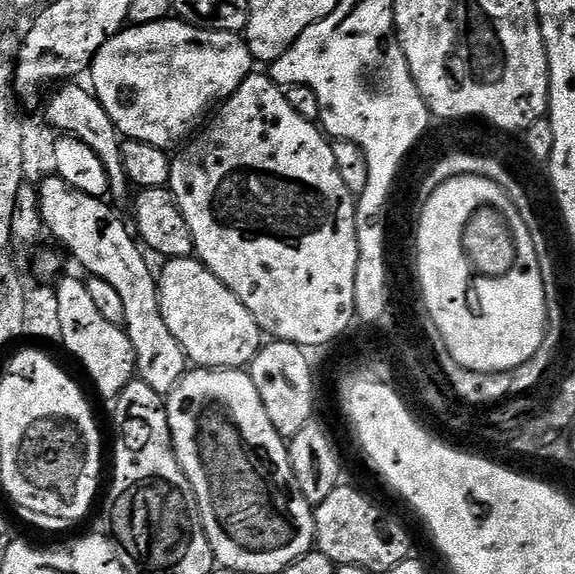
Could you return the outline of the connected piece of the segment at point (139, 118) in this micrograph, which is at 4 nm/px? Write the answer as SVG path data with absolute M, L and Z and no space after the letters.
M168 19L125 27L113 39L109 39L105 47L95 53L89 70L89 85L124 138L170 150L171 145L178 146L196 128L194 125L208 116L207 108L210 105L218 106L231 97L252 72L253 58L246 40L240 34L198 29L182 19Z

